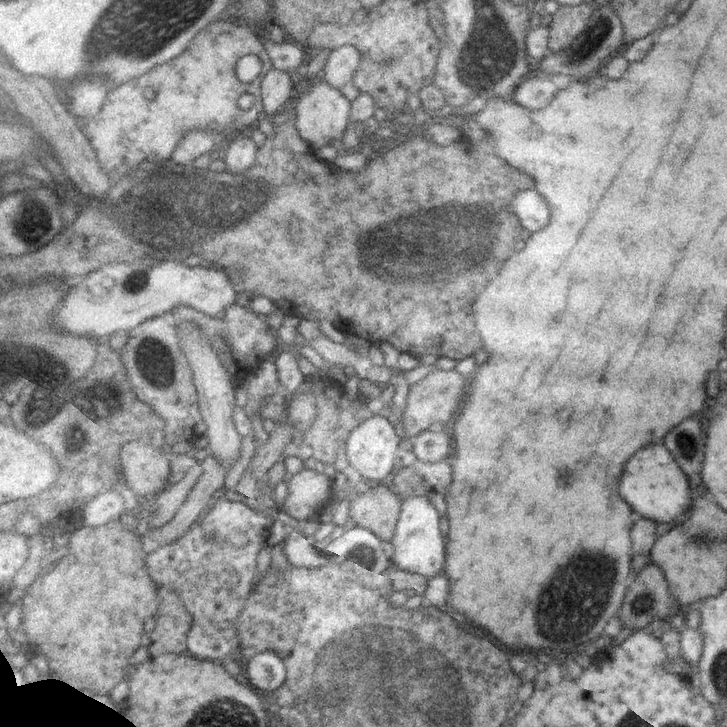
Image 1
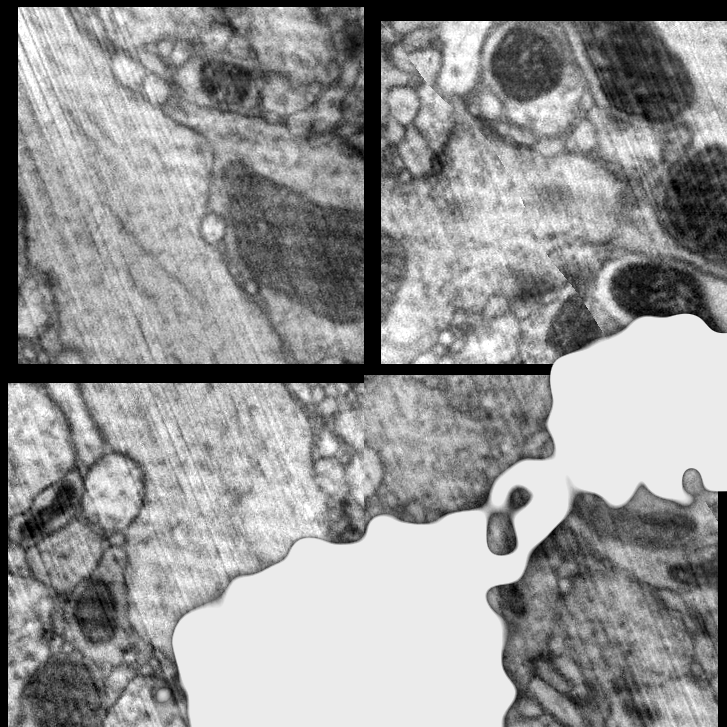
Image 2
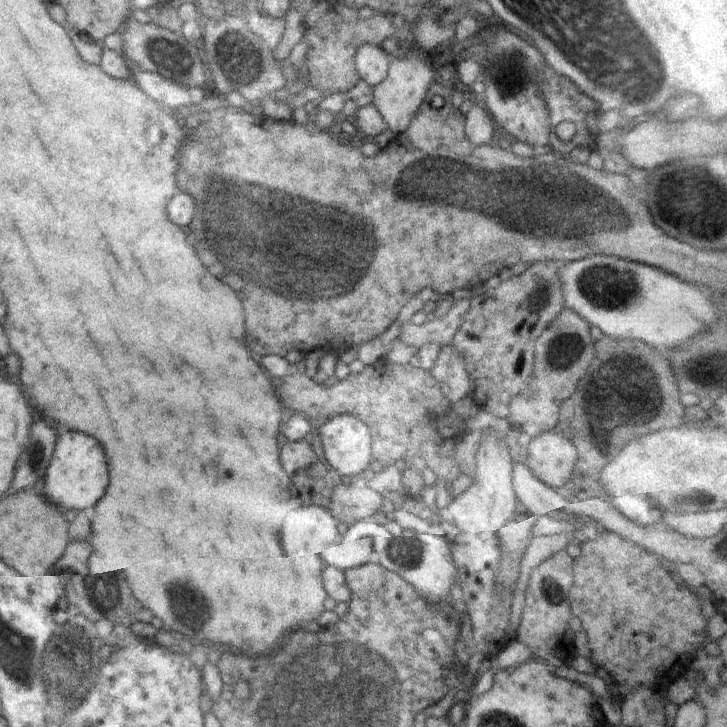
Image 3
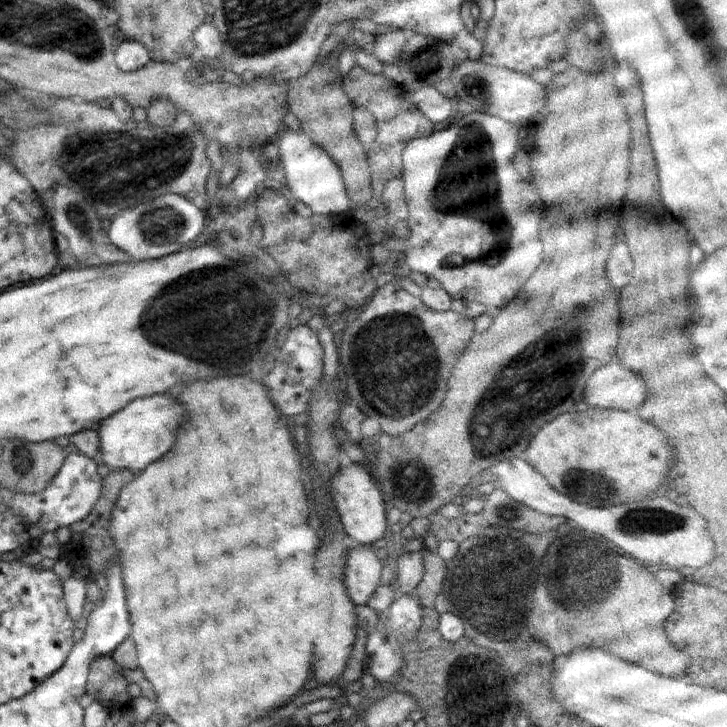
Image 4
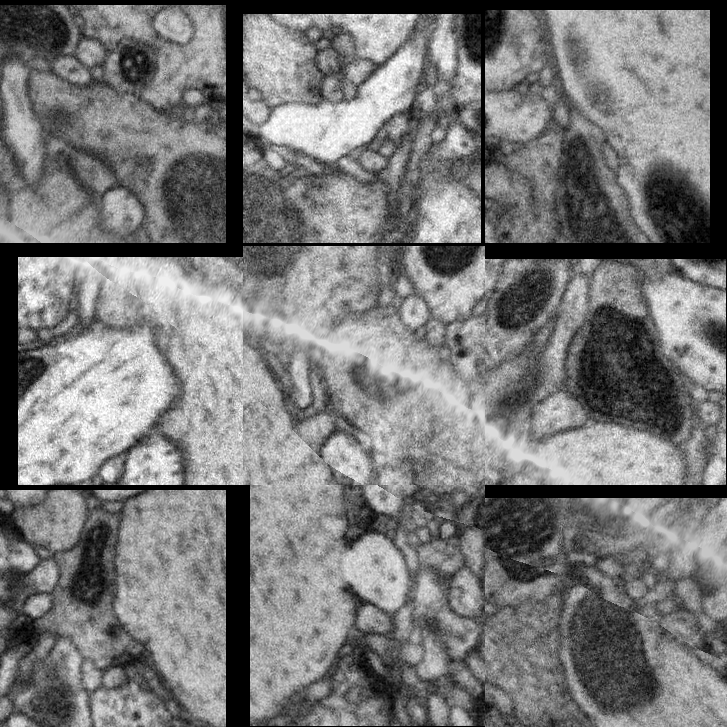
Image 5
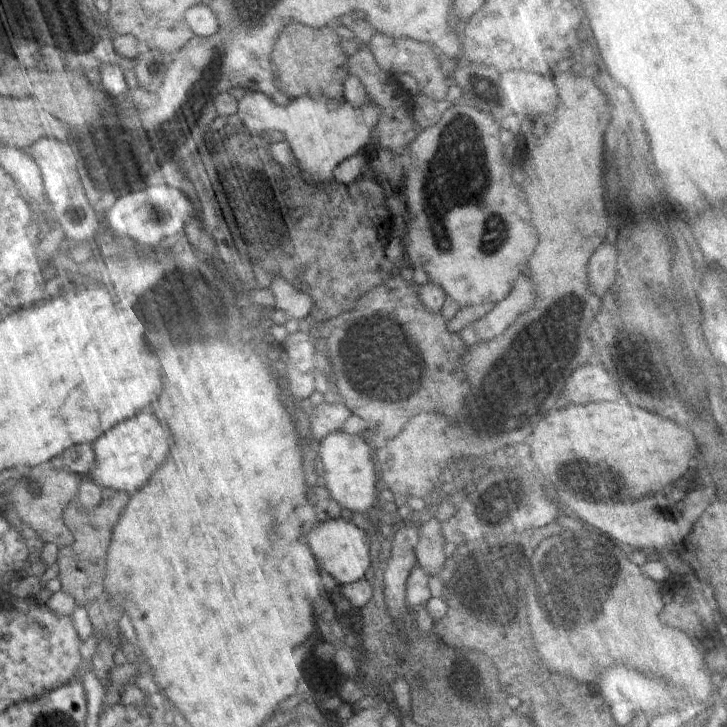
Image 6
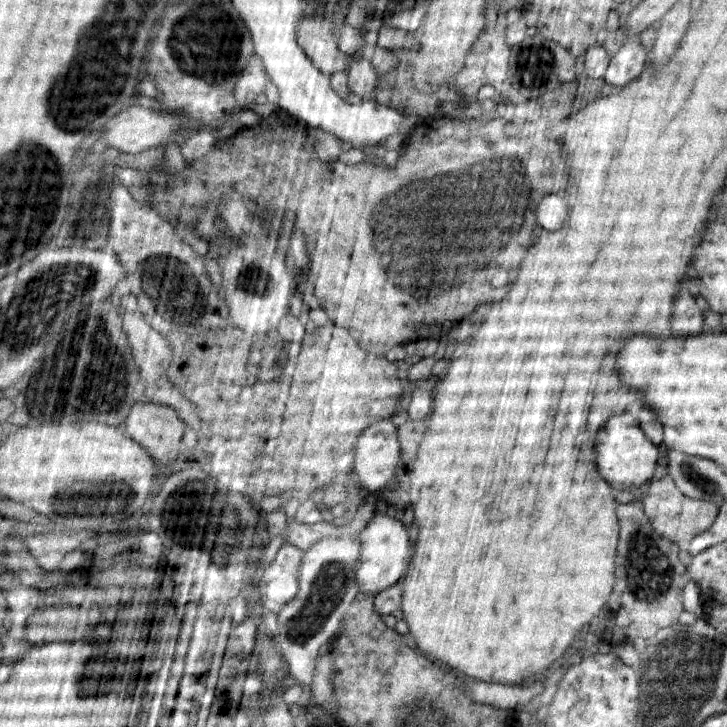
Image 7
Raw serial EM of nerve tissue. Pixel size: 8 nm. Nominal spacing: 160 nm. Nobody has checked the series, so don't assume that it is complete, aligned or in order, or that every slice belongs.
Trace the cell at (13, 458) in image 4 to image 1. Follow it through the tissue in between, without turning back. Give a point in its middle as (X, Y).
(695, 558)

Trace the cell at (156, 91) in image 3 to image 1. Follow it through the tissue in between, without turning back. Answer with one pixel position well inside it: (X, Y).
(536, 91)

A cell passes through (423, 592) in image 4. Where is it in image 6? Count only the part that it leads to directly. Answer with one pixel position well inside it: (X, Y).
(429, 554)

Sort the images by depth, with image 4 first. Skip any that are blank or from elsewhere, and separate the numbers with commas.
4, 6, 5, 7, 2, 3, 1

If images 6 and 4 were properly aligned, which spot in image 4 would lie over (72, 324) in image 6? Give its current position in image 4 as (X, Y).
(66, 311)

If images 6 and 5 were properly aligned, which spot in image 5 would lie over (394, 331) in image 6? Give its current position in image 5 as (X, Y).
(375, 337)

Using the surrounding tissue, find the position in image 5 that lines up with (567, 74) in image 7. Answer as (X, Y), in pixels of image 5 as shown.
(118, 65)

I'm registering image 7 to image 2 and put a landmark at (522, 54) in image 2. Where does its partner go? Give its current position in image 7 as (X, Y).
(210, 47)

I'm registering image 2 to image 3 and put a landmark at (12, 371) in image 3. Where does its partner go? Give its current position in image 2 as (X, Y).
(45, 400)

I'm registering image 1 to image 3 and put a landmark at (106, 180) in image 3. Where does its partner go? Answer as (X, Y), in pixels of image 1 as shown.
(620, 185)

